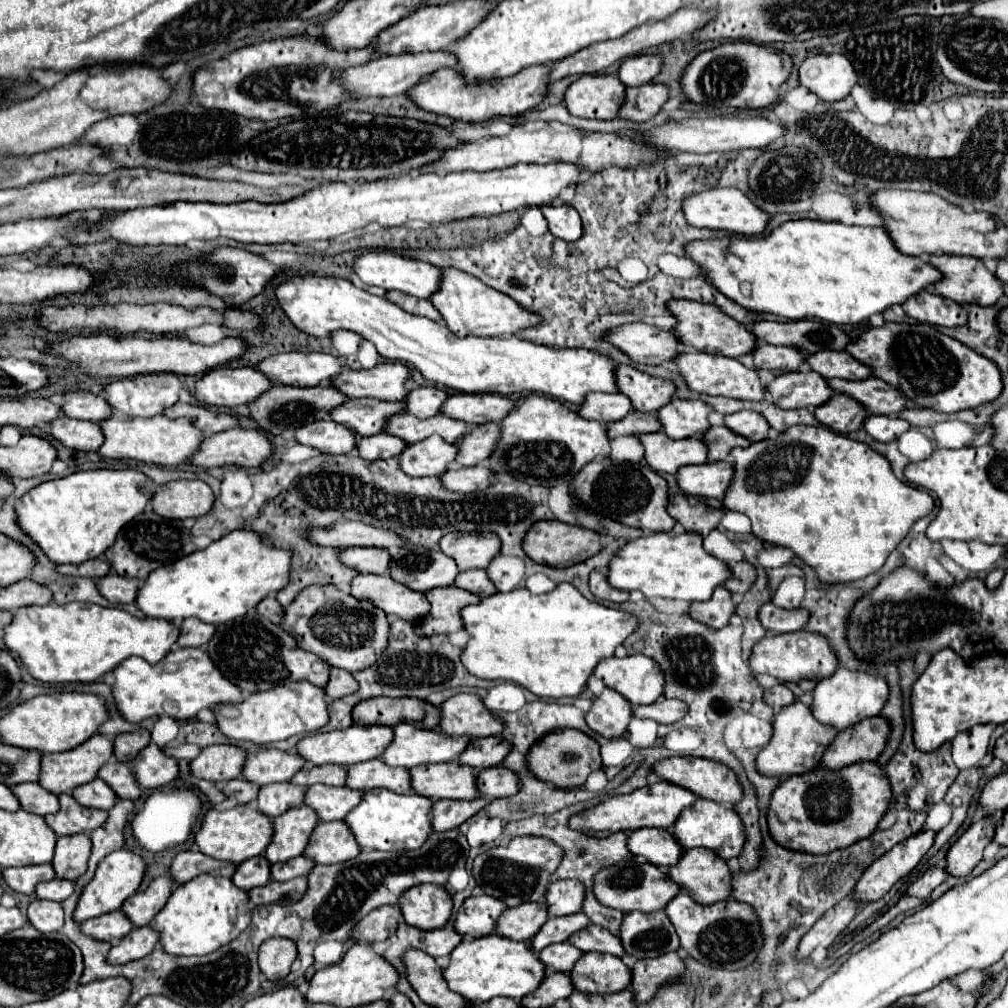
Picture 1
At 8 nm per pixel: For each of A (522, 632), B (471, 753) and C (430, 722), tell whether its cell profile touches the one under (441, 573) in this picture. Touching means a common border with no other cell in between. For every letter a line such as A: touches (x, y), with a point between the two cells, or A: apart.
A: apart
B: apart
C: apart

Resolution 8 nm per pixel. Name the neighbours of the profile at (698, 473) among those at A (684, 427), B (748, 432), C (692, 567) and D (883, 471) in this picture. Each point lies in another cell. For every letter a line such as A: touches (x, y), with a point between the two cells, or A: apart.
A: apart
B: apart
C: apart
D: touches (731, 478)

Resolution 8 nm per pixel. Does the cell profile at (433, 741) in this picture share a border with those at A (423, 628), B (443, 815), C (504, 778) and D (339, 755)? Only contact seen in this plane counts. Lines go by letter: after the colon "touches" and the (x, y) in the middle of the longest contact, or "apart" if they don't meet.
A: apart
B: apart
C: apart
D: touches (389, 744)

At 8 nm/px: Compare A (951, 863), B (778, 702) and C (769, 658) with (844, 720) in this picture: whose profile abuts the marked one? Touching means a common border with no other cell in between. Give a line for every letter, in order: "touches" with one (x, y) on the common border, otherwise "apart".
A: apart
B: apart
C: touches (829, 675)

